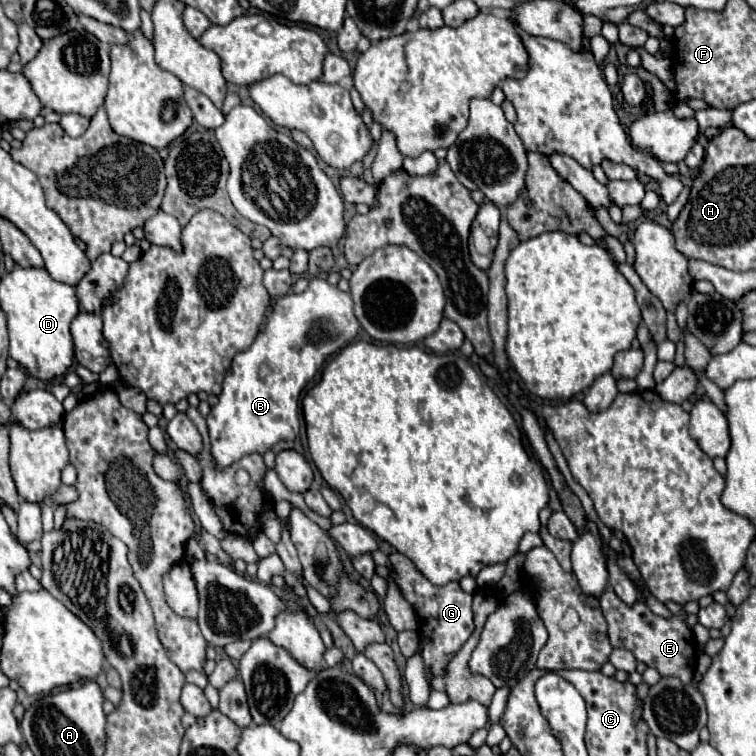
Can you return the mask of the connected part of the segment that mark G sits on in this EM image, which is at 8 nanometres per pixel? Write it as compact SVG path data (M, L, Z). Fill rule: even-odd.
M392 553L390 561L394 565L394 579L396 579L404 599L414 607L414 611L422 623L422 627L420 627L422 637L430 639L428 643L424 643L420 647L420 653L426 661L428 679L430 679L432 675L440 675L444 671L444 667L450 661L450 657L454 655L454 651L458 651L458 647L462 647L466 643L466 639L472 635L472 631L474 631L472 595L464 593L456 581L450 581L440 587L430 583L416 569L416 565L408 557L404 557L402 553Z

